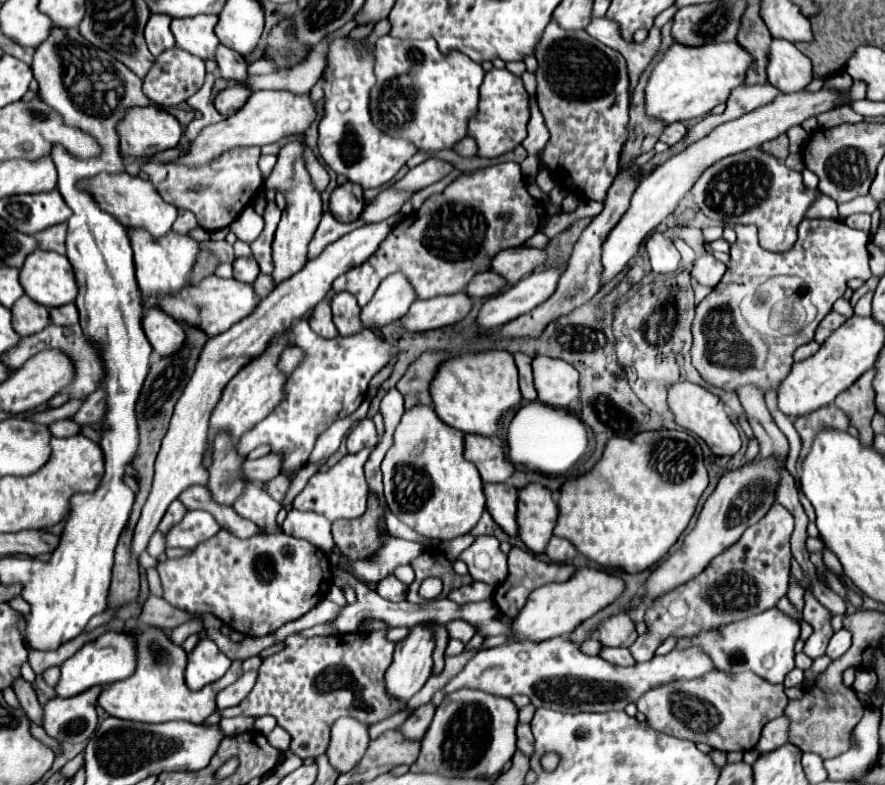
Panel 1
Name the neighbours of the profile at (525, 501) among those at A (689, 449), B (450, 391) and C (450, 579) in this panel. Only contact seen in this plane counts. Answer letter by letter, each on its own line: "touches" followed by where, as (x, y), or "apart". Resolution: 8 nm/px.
A: touches (557, 515)
B: apart
C: apart

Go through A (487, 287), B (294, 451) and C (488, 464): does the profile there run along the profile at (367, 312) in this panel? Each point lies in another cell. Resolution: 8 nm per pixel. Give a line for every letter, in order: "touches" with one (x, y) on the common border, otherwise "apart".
A: apart
B: touches (371, 329)
C: apart

